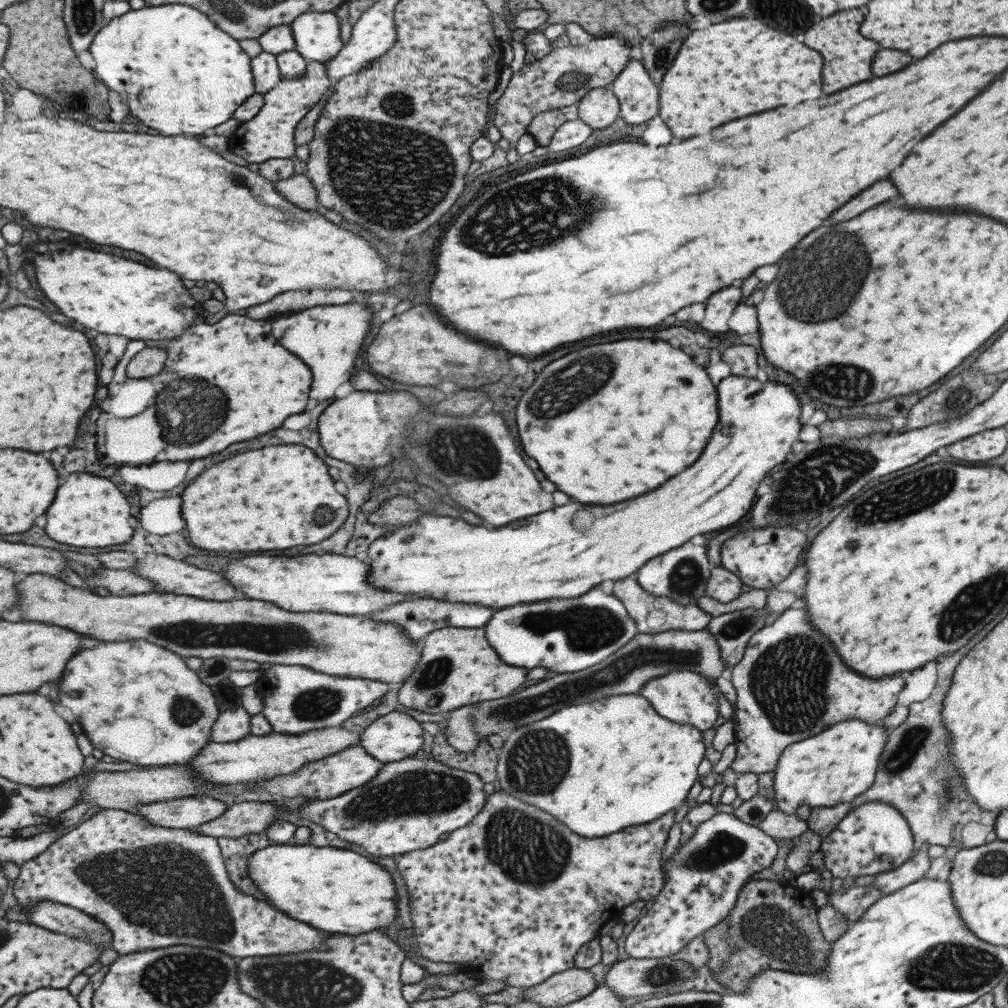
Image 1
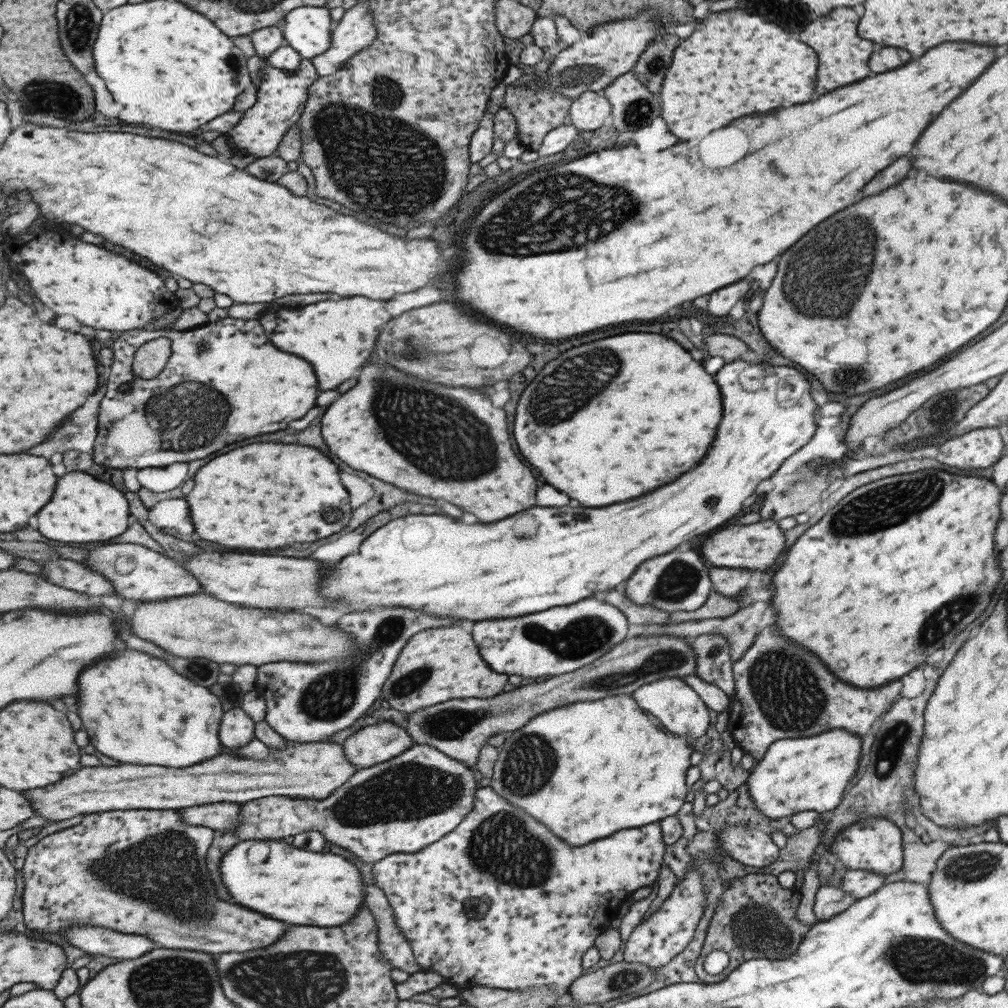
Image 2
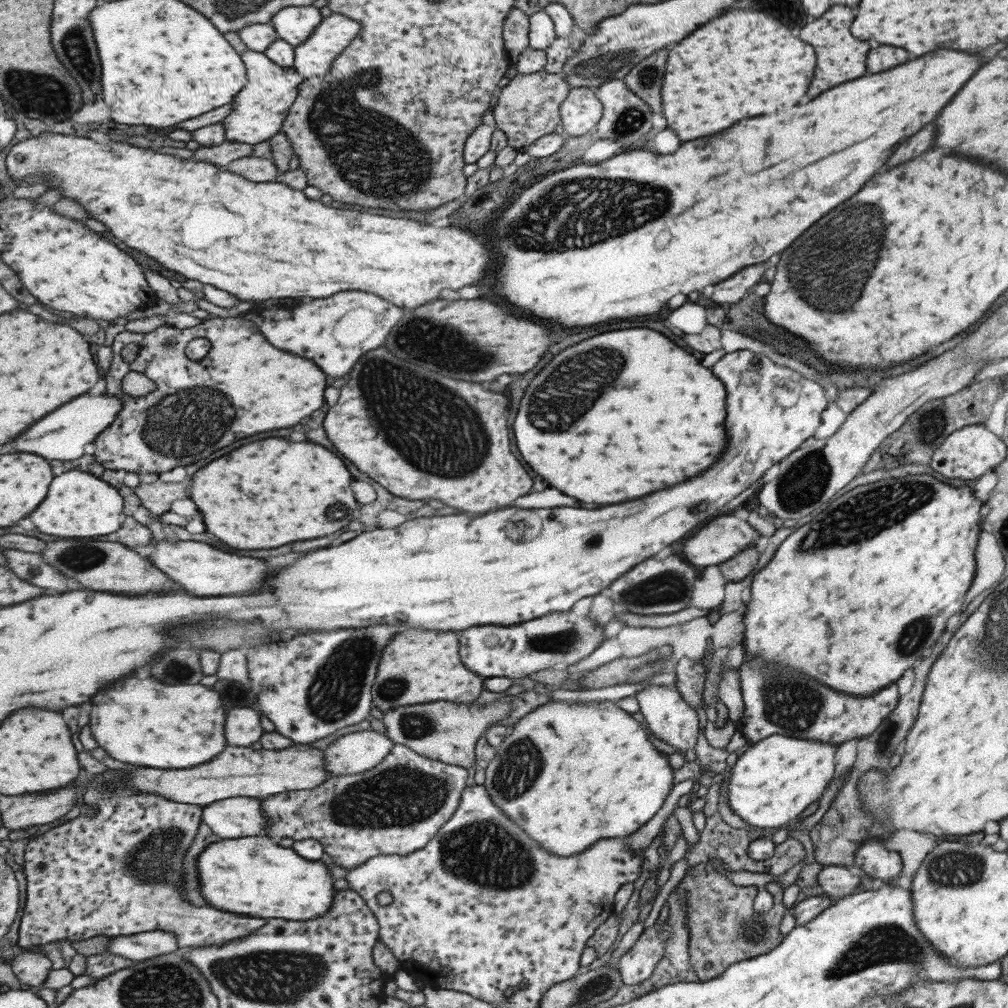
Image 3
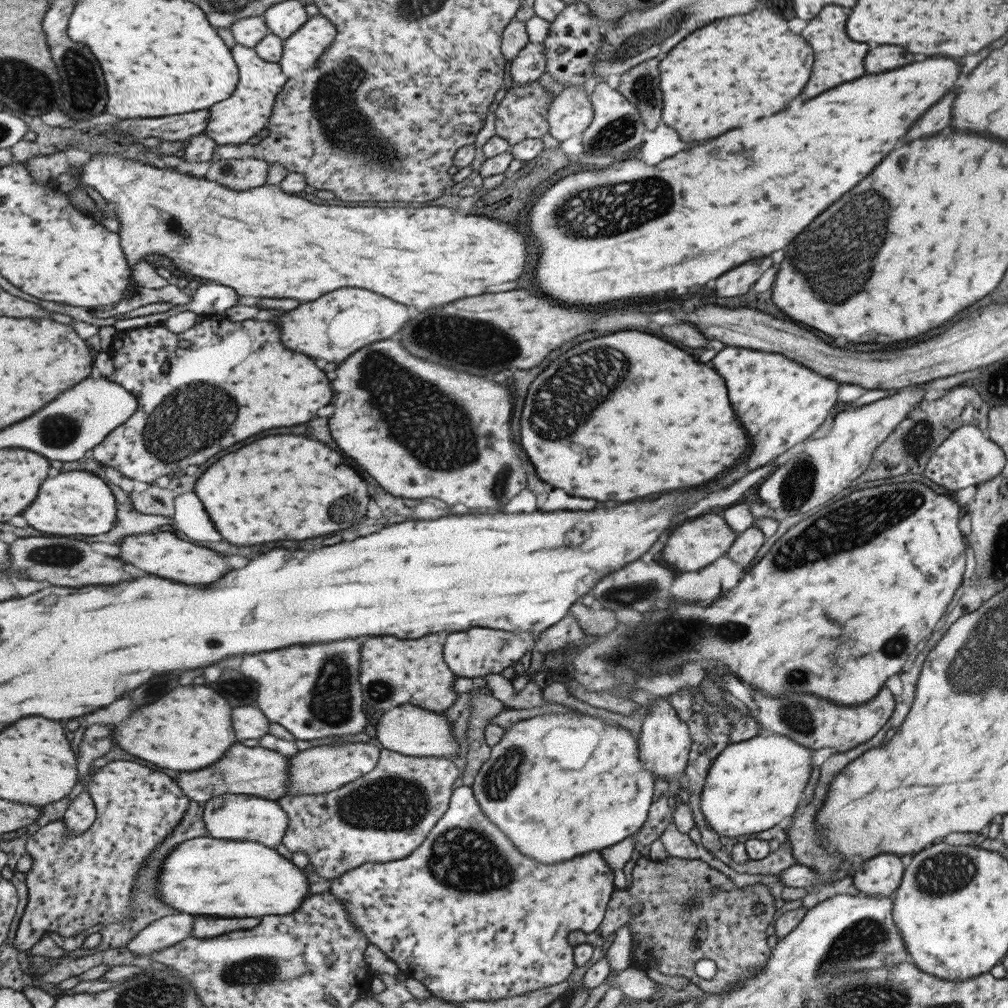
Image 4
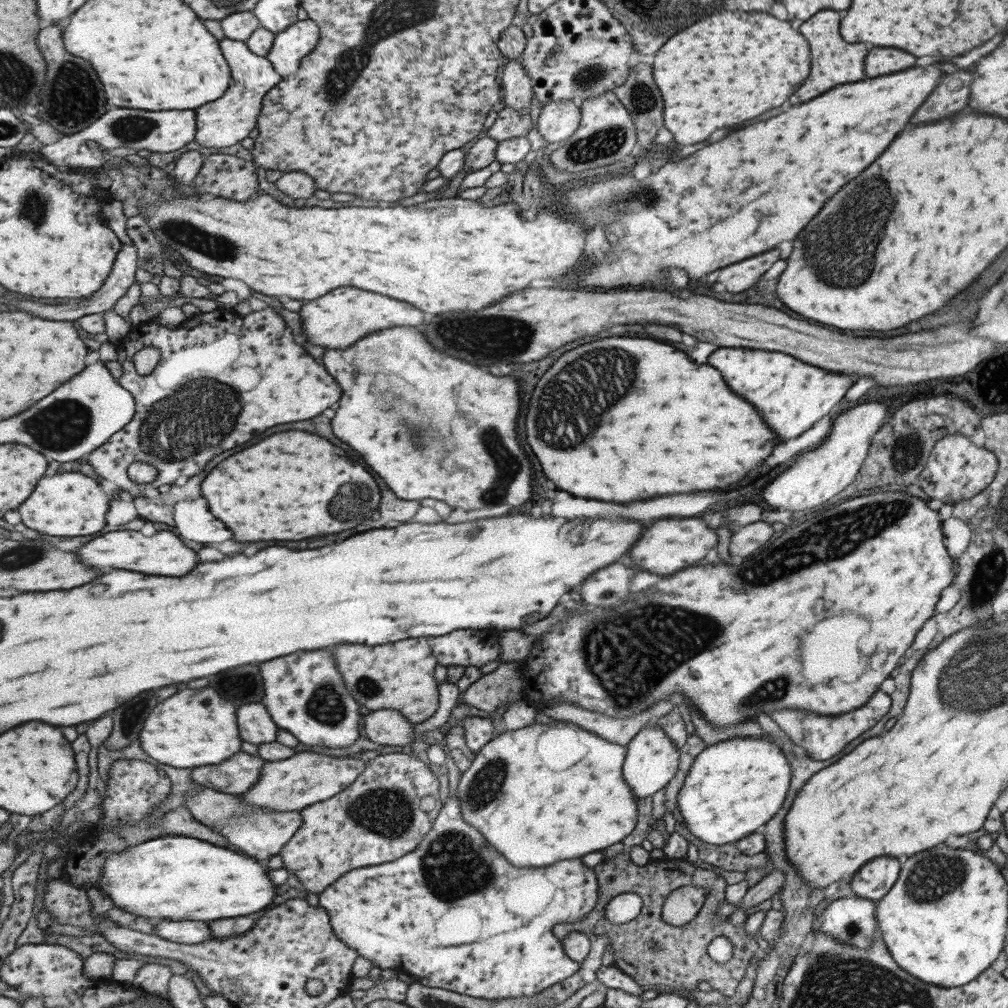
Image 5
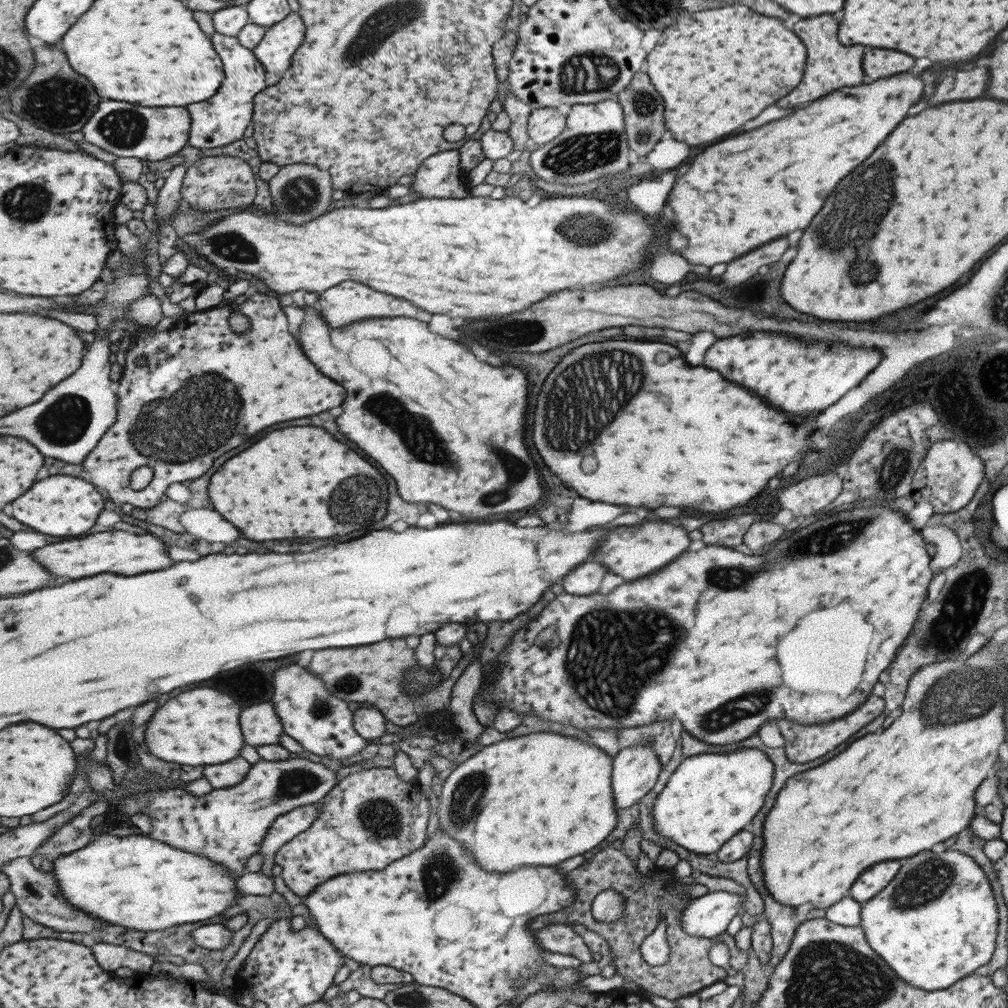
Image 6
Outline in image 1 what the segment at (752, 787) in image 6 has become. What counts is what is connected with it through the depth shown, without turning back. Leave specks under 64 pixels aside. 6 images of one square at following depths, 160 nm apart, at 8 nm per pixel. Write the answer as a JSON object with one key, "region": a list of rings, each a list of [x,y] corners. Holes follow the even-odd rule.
{"region":[[[853,718],[835,724],[821,734],[788,744],[780,752],[772,771],[773,800],[777,809],[793,815],[802,804],[809,807],[832,807],[849,802],[865,792],[874,779],[875,768],[888,730],[881,722],[867,724]]]}

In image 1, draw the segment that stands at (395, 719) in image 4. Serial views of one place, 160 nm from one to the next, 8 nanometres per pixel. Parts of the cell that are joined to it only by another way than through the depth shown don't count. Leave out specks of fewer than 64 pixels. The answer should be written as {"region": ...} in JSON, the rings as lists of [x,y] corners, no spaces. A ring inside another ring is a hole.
{"region":[[[705,629],[667,630],[651,635],[637,633],[614,654],[582,671],[559,673],[507,698],[481,701],[449,711],[445,720],[446,739],[461,752],[473,752],[483,740],[492,734],[499,734],[501,730],[514,731],[516,728],[539,722],[562,708],[603,699],[607,695],[638,694],[648,680],[672,670],[696,672],[711,680],[728,673],[720,659],[715,639]]]}

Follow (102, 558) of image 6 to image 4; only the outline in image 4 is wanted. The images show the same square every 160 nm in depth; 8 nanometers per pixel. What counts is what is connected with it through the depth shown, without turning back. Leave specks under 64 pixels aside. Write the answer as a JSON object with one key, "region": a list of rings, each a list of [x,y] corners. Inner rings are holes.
{"region":[[[171,531],[126,536],[120,544],[119,556],[125,563],[135,564],[137,569],[167,580],[171,578],[185,584],[211,584],[217,582],[221,576],[225,576],[225,572],[229,572],[229,566],[225,564],[225,558],[219,552],[195,546]]]}

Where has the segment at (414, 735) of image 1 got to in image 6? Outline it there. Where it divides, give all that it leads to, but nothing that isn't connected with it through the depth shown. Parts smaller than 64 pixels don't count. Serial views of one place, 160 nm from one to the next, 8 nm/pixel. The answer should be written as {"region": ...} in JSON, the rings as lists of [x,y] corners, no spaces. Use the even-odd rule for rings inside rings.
{"region":[[[288,758],[287,760],[269,761],[260,759],[247,773],[246,779],[234,787],[213,789],[209,794],[198,797],[186,791],[183,784],[169,784],[154,790],[154,799],[146,806],[145,814],[152,818],[152,830],[149,838],[162,840],[179,850],[186,850],[193,854],[206,856],[228,868],[234,876],[243,876],[246,872],[245,864],[251,856],[260,854],[265,835],[274,822],[283,814],[319,802],[334,790],[337,774],[321,763],[311,762],[307,759]]]}

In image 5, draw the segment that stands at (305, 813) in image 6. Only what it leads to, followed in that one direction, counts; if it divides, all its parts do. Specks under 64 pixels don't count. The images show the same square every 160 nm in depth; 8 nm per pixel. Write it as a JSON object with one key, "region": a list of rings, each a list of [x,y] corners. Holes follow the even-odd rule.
{"region":[[[199,787],[191,790],[192,793],[185,792],[183,794],[183,796],[186,795],[186,806],[188,806],[193,817],[214,832],[225,836],[230,844],[262,862],[267,862],[269,858],[281,854],[283,848],[297,835],[304,823],[300,811],[268,810],[262,806],[246,804],[238,798],[238,795],[217,792],[211,788],[205,788],[205,790],[197,790],[197,788]]]}

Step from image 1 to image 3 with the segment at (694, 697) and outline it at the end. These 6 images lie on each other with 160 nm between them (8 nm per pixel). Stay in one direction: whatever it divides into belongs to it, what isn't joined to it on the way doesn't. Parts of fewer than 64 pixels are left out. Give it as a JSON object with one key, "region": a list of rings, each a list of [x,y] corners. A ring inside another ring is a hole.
{"region":[[[647,686],[645,689],[635,694],[635,699],[639,705],[639,712],[645,720],[647,730],[651,732],[655,738],[669,744],[677,750],[685,752],[689,748],[693,748],[696,743],[697,734],[699,734],[699,720],[695,709],[681,699],[681,695],[677,693],[675,686]]]}

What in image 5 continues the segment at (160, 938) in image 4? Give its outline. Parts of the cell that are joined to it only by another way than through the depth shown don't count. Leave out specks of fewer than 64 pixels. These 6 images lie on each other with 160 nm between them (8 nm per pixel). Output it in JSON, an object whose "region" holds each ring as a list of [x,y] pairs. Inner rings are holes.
{"region":[[[159,920],[156,934],[181,944],[201,944],[214,938],[208,921]]]}

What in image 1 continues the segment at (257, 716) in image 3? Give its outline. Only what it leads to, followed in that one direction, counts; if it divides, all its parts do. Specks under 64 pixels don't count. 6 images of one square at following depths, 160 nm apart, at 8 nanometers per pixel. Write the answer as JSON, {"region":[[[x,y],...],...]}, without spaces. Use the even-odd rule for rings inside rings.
{"region":[[[242,706],[224,710],[212,729],[212,741],[230,743],[252,734],[252,714]]]}

